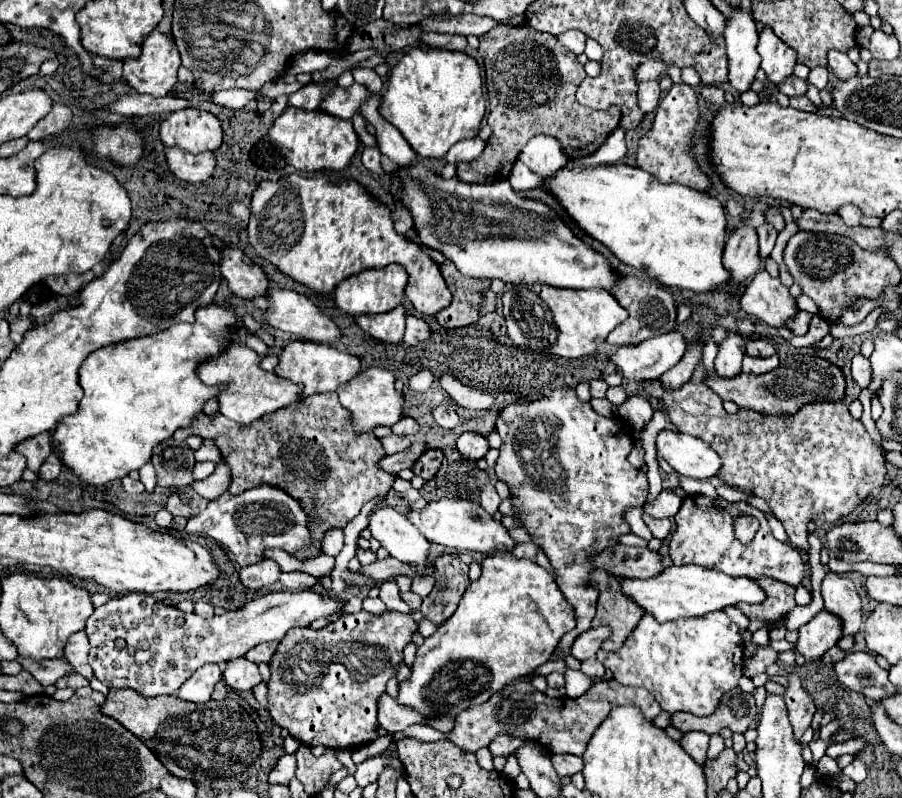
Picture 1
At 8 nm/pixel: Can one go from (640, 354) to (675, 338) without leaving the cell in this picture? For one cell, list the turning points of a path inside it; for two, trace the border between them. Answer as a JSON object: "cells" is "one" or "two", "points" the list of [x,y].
{"cells":"one","points":[[653,348]]}

